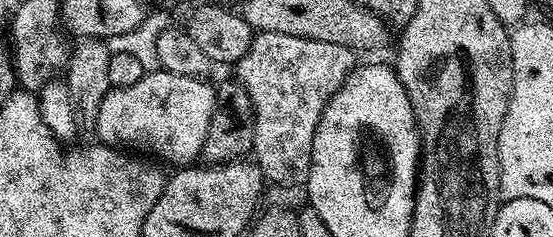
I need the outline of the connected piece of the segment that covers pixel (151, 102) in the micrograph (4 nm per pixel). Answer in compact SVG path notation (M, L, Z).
M153 69L144 74L138 85L113 87L106 93L94 120L96 135L100 138L97 140L104 145L137 147L132 149L149 156L157 155L152 157L161 164L195 164L201 158L211 115L217 104L216 87L204 82L208 81Z

